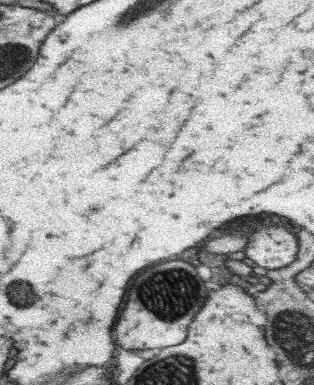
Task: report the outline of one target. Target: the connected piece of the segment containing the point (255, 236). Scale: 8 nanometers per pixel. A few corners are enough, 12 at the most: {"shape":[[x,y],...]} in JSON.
{"shape":[[259,224],[244,255],[257,267],[291,263],[298,241],[289,224]]}

